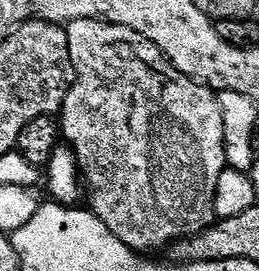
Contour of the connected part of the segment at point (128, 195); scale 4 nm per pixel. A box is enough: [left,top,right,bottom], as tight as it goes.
[61,20,229,254]

